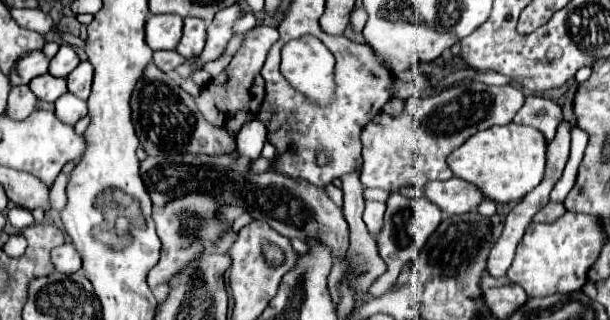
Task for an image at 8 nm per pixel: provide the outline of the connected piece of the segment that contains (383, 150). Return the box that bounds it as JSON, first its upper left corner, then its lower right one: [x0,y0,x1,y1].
[360,84,524,192]

